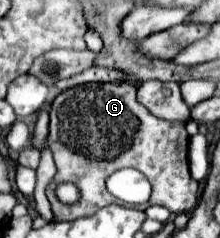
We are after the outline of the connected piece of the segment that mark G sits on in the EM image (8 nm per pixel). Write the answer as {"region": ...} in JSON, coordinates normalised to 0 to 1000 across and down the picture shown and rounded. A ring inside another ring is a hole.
{"region":[[[395,349],[395,357],[350,357],[277,399],[250,408],[232,433],[223,466],[223,626],[241,643],[259,727],[241,761],[214,786],[214,828],[241,870],[241,895],[259,929],[332,929],[359,912],[423,903],[477,861],[505,861],[505,819],[477,786],[477,752],[559,702],[605,702],[632,710],[641,727],[668,735],[691,782],[677,836],[682,861],[741,861],[777,895],[859,895],[895,861],[895,819],[905,819],[905,769],[868,744],[859,727],[859,668],[850,668],[850,609],[859,609],[859,567],[841,550],[841,517],[759,517],[741,500],[695,492],[623,416],[614,416],[614,357],[595,349]],[[277,769],[332,769],[359,794],[359,845],[332,861],[295,861],[259,836],[250,803],[259,777]]]}

